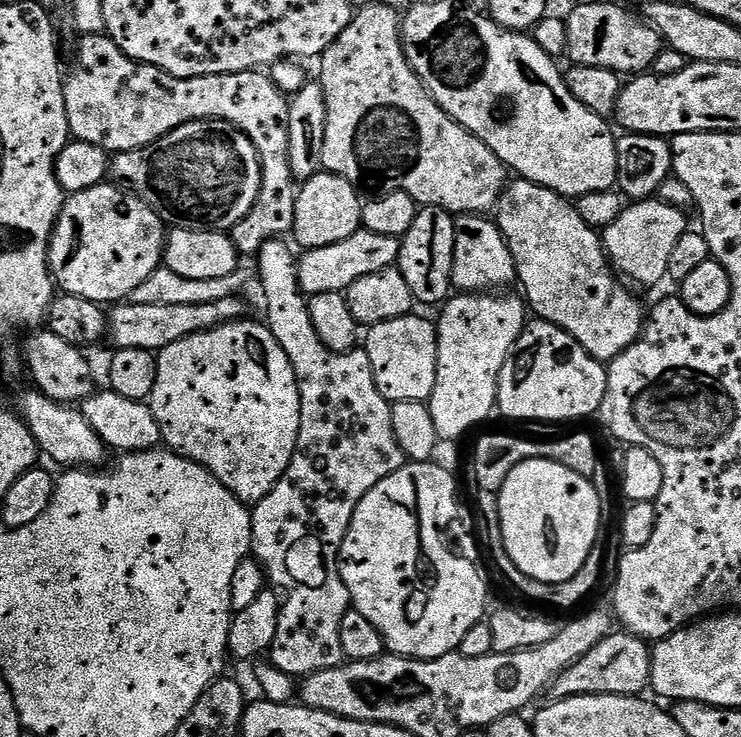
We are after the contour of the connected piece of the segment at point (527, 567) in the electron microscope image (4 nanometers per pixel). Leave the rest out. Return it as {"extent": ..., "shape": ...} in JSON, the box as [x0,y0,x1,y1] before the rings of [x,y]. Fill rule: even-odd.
{"extent":[499,460,600,584],"shape":[[[527,460],[510,470],[500,491],[499,531],[506,554],[510,554],[514,566],[518,566],[524,576],[543,584],[565,584],[582,570],[600,536],[600,492],[592,483],[589,477],[574,474],[574,470],[553,460]]]}

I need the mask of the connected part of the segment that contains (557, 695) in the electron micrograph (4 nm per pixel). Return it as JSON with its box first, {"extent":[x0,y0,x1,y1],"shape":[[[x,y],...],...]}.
{"extent":[550,630,651,700],"shape":[[[623,630],[608,633],[590,654],[578,658],[563,672],[558,674],[550,685],[552,700],[565,700],[571,696],[634,696],[641,695],[651,683],[651,647],[639,636]]]}

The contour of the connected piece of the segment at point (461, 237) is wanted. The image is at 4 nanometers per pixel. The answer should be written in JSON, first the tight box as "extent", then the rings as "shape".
{"extent":[452,214,516,294],"shape":[[[460,214],[455,217],[454,262],[452,263],[452,286],[464,294],[484,294],[489,290],[504,290],[508,283],[516,280],[516,263],[510,254],[500,225],[484,214]]]}

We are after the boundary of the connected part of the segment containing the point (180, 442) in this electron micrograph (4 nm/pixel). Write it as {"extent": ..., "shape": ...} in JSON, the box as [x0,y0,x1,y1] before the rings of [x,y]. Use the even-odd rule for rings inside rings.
{"extent":[150,319,300,506],"shape":[[[248,319],[220,324],[159,349],[150,407],[160,427],[161,441],[171,451],[214,474],[245,506],[255,506],[274,490],[290,466],[300,429],[300,395],[286,350],[278,346],[267,326]]]}

